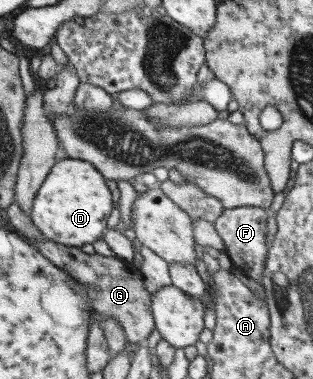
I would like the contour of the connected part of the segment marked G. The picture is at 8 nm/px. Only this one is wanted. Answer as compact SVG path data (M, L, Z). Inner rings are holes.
M48 238L43 243L34 241L34 246L54 266L67 272L84 289L86 297L91 300L93 310L104 317L111 316L117 320L124 331L128 344L146 342L155 328L152 314L152 299L150 292L144 287L143 278L134 274L130 268L116 256L107 257L98 253L84 253L81 247L66 246Z

